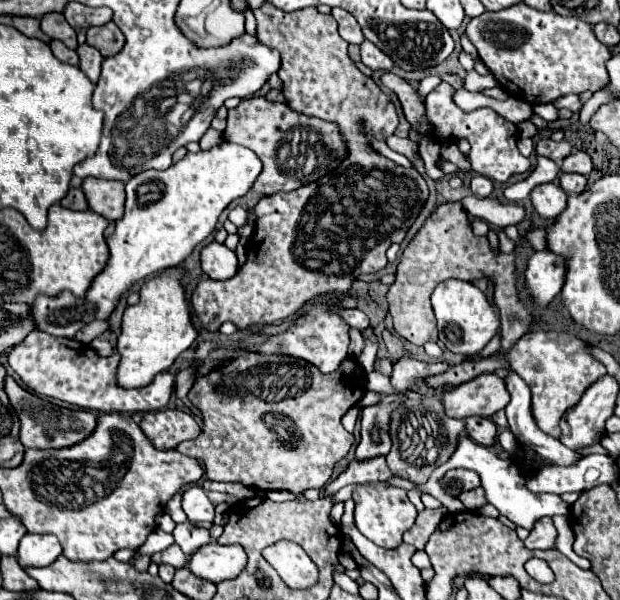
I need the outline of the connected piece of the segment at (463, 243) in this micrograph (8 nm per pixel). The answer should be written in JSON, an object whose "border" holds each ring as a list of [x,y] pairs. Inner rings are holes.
{"border":[[[446,202],[440,204],[428,220],[422,224],[422,228],[416,232],[412,242],[406,246],[406,250],[400,256],[398,272],[396,272],[396,282],[388,288],[388,312],[394,318],[394,330],[417,346],[423,346],[424,342],[437,342],[438,329],[432,306],[430,306],[430,296],[434,288],[450,278],[474,282],[478,278],[488,278],[494,286],[494,298],[496,298],[496,308],[502,318],[502,354],[500,356],[490,356],[484,360],[464,360],[462,364],[448,368],[444,374],[438,376],[428,376],[424,378],[424,384],[428,388],[454,388],[458,384],[464,384],[484,372],[496,372],[498,368],[508,368],[506,352],[526,334],[532,330],[536,324],[534,316],[526,310],[526,306],[520,300],[518,288],[516,288],[516,254],[494,254],[490,248],[490,242],[486,236],[474,236],[468,214],[462,208],[460,202]]]}

